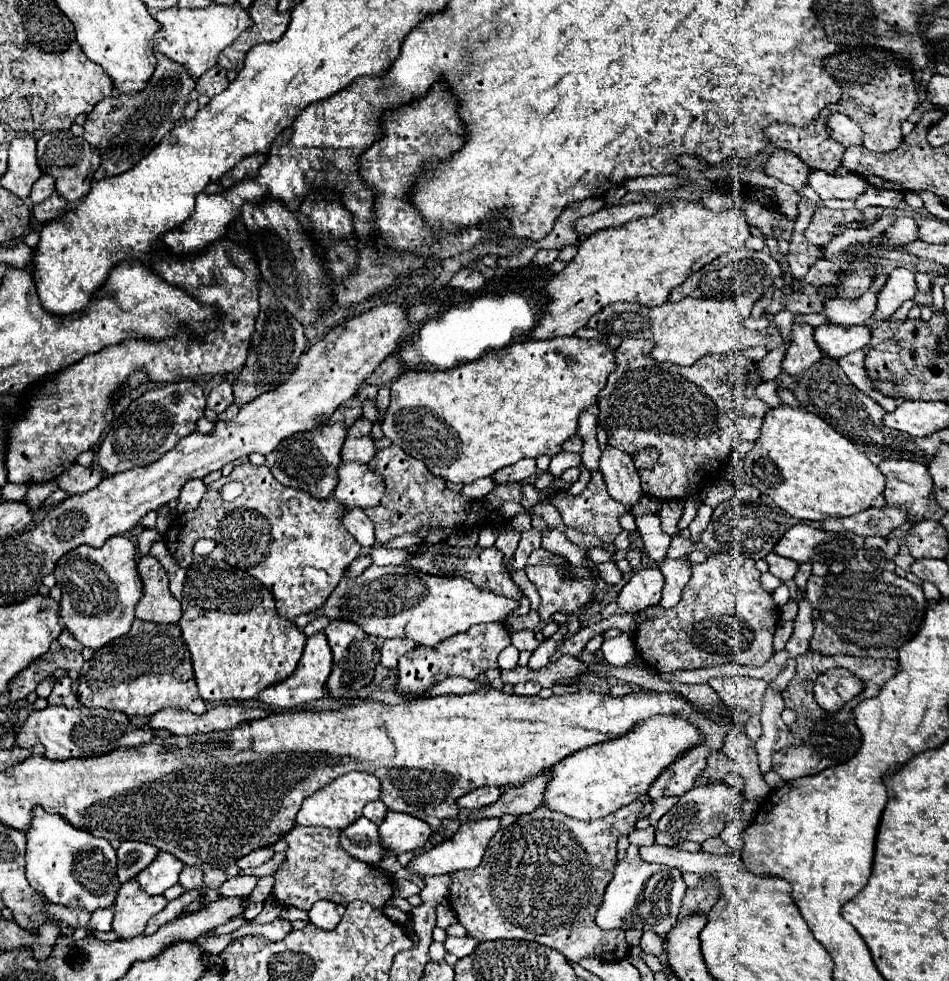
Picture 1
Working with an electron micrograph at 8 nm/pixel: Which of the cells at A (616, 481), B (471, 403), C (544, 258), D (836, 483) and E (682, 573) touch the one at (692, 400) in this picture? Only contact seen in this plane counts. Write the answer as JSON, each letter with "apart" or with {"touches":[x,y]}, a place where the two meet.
{"A":{"touches":[621,450]},"B":{"touches":[607,376]},"C":"apart","D":{"touches":[761,426]},"E":"apart"}

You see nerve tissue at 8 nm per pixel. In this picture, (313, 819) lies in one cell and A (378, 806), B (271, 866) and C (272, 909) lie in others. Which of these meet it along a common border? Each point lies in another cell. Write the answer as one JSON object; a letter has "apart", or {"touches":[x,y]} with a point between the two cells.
{"A":{"touches":[367,803]},"B":"apart","C":"apart"}

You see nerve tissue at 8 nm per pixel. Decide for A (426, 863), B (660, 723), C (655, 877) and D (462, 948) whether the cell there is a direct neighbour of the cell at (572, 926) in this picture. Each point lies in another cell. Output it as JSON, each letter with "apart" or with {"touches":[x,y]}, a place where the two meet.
{"A":{"touches":[481,858]},"B":{"touches":[590,819]},"C":{"touches":[600,903]},"D":{"touches":[474,938]}}

